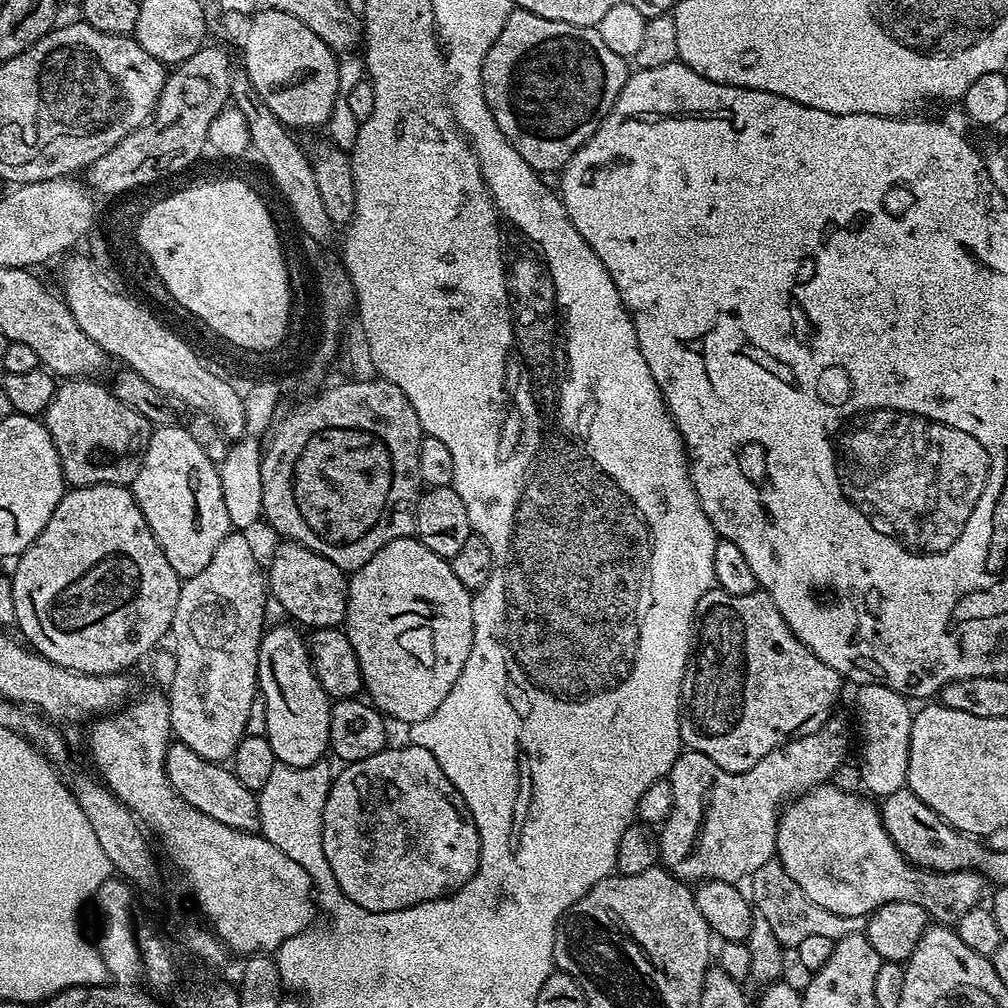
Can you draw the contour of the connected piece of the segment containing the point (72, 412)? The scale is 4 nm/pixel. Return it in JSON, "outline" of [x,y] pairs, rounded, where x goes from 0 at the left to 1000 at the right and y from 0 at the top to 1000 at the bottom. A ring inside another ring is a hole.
{"outline":[[[67,375],[57,384],[48,408],[42,416],[48,425],[50,435],[58,446],[63,475],[71,484],[84,484],[94,480],[122,480],[129,482],[135,477],[137,466],[141,462],[143,447],[153,428],[152,422],[142,411],[123,402],[114,394],[110,384],[103,385],[91,375]]]}

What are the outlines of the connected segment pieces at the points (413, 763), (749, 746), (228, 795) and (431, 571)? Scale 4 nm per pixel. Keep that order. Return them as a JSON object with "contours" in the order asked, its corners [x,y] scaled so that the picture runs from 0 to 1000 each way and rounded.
{"contours":[[[[408,736],[402,737],[402,742],[389,742],[383,740],[375,748],[367,748],[367,752],[359,752],[350,758],[341,758],[338,766],[332,767],[327,788],[323,792],[323,800],[319,808],[319,843],[323,843],[323,855],[327,855],[327,863],[335,875],[335,879],[355,899],[359,899],[365,905],[386,905],[387,903],[399,903],[412,897],[418,897],[424,893],[433,893],[436,889],[443,889],[457,881],[468,870],[476,858],[476,832],[474,831],[474,819],[454,784],[450,784],[450,776],[438,768],[438,760],[427,748],[427,744],[419,744],[419,740],[411,740]]],[[[707,582],[706,586],[701,587],[696,592],[690,602],[688,650],[686,652],[683,664],[679,666],[679,676],[675,686],[675,733],[680,743],[700,748],[700,752],[704,752],[712,760],[716,760],[716,764],[739,766],[744,764],[744,760],[751,758],[760,748],[764,748],[764,744],[773,742],[781,734],[792,734],[795,730],[814,722],[820,714],[826,713],[825,701],[828,700],[829,693],[833,690],[833,679],[835,680],[833,670],[823,661],[819,661],[819,657],[815,657],[815,653],[809,651],[786,628],[784,621],[780,621],[780,613],[776,613],[772,601],[768,601],[768,593],[764,593],[762,587],[752,585],[748,589],[732,589],[729,591],[728,589],[720,589],[714,583]]],[[[171,736],[165,744],[165,772],[169,772],[169,780],[173,780],[176,790],[192,800],[192,804],[200,804],[200,808],[219,813],[237,825],[257,826],[258,796],[255,787],[244,784],[244,780],[240,780],[240,776],[236,776],[230,767],[229,761],[192,748],[188,740]]],[[[400,532],[375,546],[363,562],[348,568],[345,577],[345,600],[340,624],[351,641],[357,668],[361,674],[360,686],[370,702],[374,702],[386,715],[394,714],[400,720],[419,716],[435,704],[438,692],[446,688],[470,637],[468,616],[469,588],[454,577],[447,559],[431,550],[416,534]]]]}

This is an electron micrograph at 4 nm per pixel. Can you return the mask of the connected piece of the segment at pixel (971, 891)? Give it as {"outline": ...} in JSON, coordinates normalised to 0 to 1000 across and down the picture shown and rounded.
{"outline":[[[824,778],[813,779],[777,801],[770,824],[770,851],[802,892],[821,905],[839,910],[859,911],[867,902],[885,894],[899,894],[915,899],[928,916],[946,919],[959,903],[969,900],[973,892],[979,890],[982,881],[981,874],[972,865],[927,865],[909,860],[879,827],[873,805],[862,791],[831,784]]]}

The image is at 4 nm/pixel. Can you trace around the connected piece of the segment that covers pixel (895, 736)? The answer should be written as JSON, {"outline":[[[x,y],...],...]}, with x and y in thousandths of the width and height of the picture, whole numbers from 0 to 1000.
{"outline":[[[854,679],[848,686],[849,714],[853,717],[851,757],[855,764],[856,785],[876,792],[900,779],[907,702],[901,699],[904,697],[898,691],[874,679]]]}

